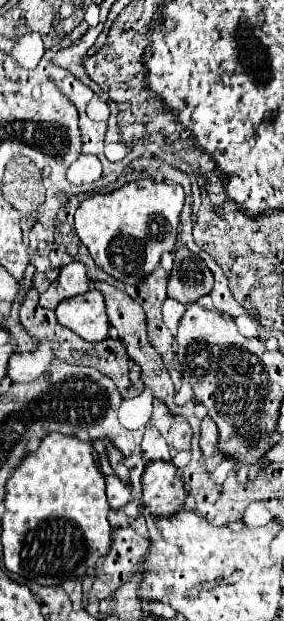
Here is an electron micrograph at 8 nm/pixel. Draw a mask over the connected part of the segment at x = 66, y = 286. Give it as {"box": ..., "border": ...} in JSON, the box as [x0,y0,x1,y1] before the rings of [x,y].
{"box":[40,261,90,309],"border":[[[78,261],[60,269],[58,279],[48,287],[46,293],[40,295],[40,305],[46,309],[56,309],[62,299],[70,299],[74,295],[90,291],[90,281],[86,277],[86,267]]]}

